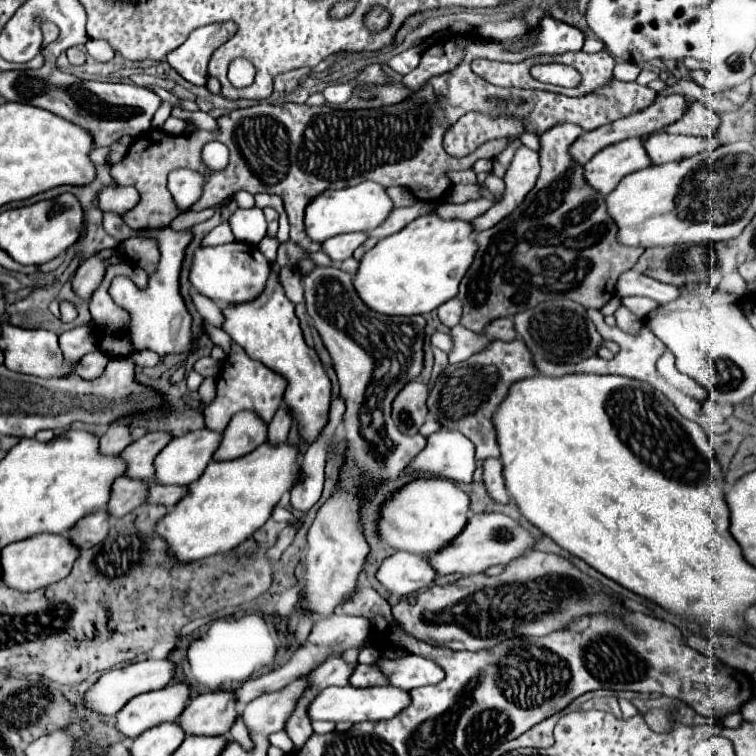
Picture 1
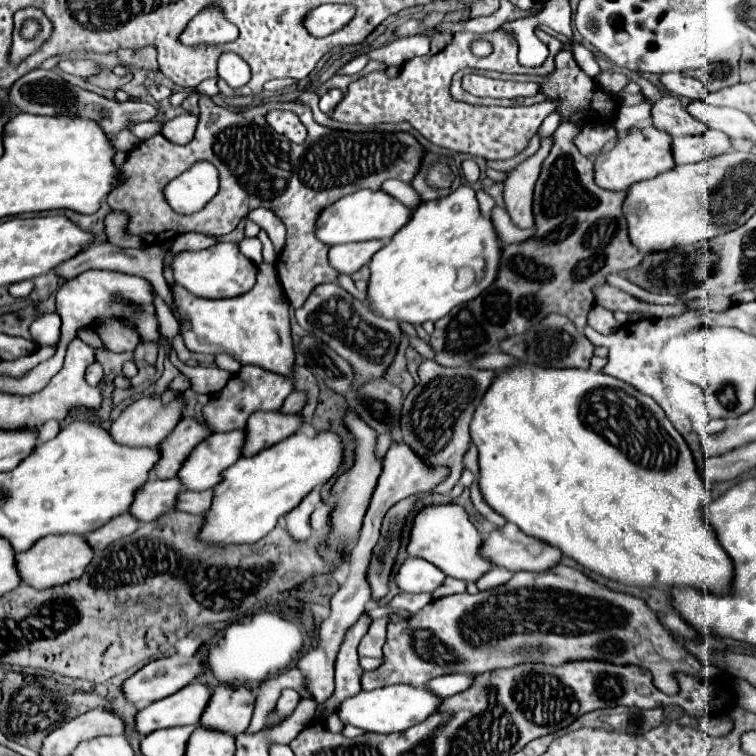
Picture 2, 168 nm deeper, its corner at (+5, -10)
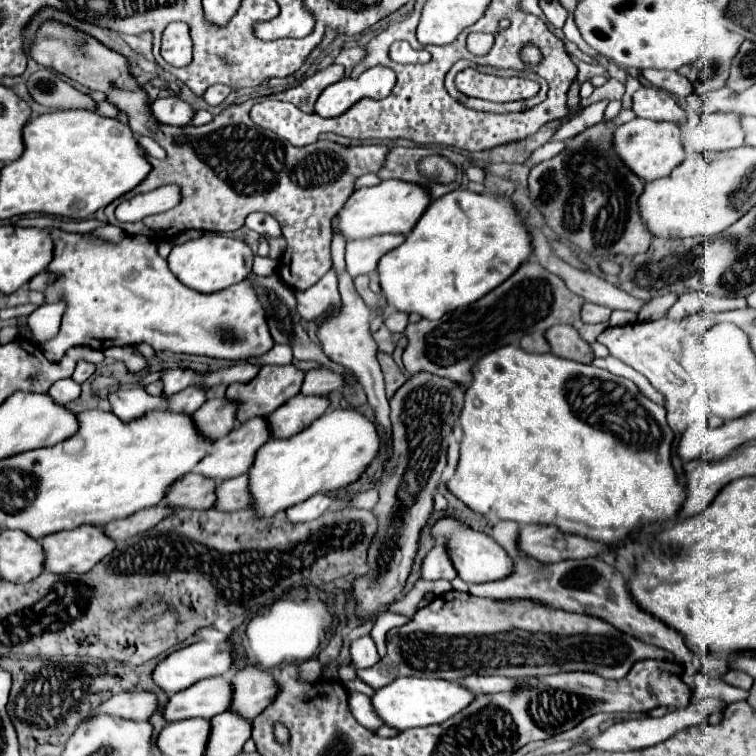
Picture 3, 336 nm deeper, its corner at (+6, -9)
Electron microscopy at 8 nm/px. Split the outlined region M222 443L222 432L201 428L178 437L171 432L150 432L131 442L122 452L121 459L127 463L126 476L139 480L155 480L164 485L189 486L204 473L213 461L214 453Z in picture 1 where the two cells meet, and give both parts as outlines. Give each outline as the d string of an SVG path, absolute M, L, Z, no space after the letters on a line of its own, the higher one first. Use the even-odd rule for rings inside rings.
M201 428L173 439L163 448L154 460L156 468L155 482L164 485L189 486L204 473L208 464L213 461L214 453L222 443L222 432Z
M157 431L131 442L130 446L119 452L121 459L127 463L126 476L139 480L154 480L154 460L172 439L171 432Z

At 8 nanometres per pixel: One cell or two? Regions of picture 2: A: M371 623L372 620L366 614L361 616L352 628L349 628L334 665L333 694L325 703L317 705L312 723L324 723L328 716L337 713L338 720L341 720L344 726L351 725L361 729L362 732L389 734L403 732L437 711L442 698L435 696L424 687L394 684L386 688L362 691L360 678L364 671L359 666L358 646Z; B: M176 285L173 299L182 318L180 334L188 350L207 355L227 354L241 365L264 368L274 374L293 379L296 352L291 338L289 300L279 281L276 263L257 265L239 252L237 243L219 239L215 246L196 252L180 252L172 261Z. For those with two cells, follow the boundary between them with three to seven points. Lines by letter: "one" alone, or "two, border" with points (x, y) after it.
A: two, border (362, 691), (346, 697), (337, 706), (336, 712)
B: two, border (258, 267), (255, 283), (247, 292), (234, 297), (199, 297), (180, 284), (176, 285)

